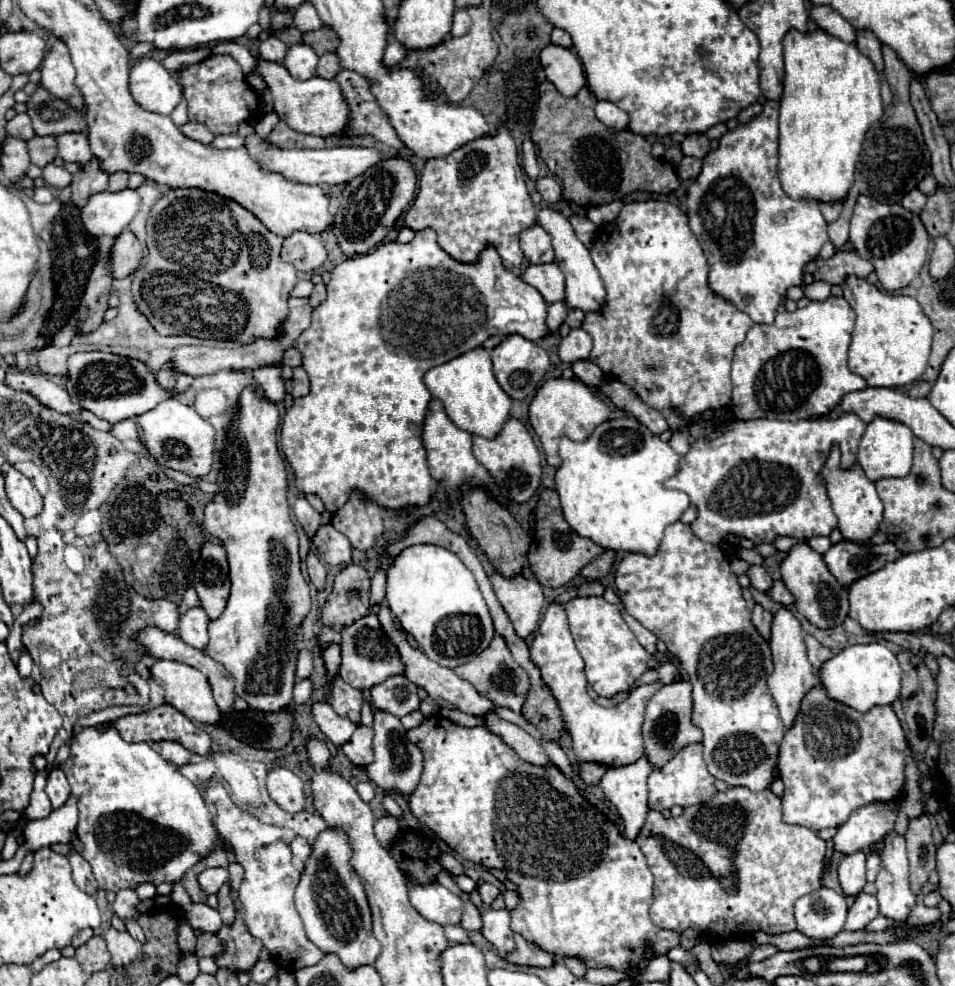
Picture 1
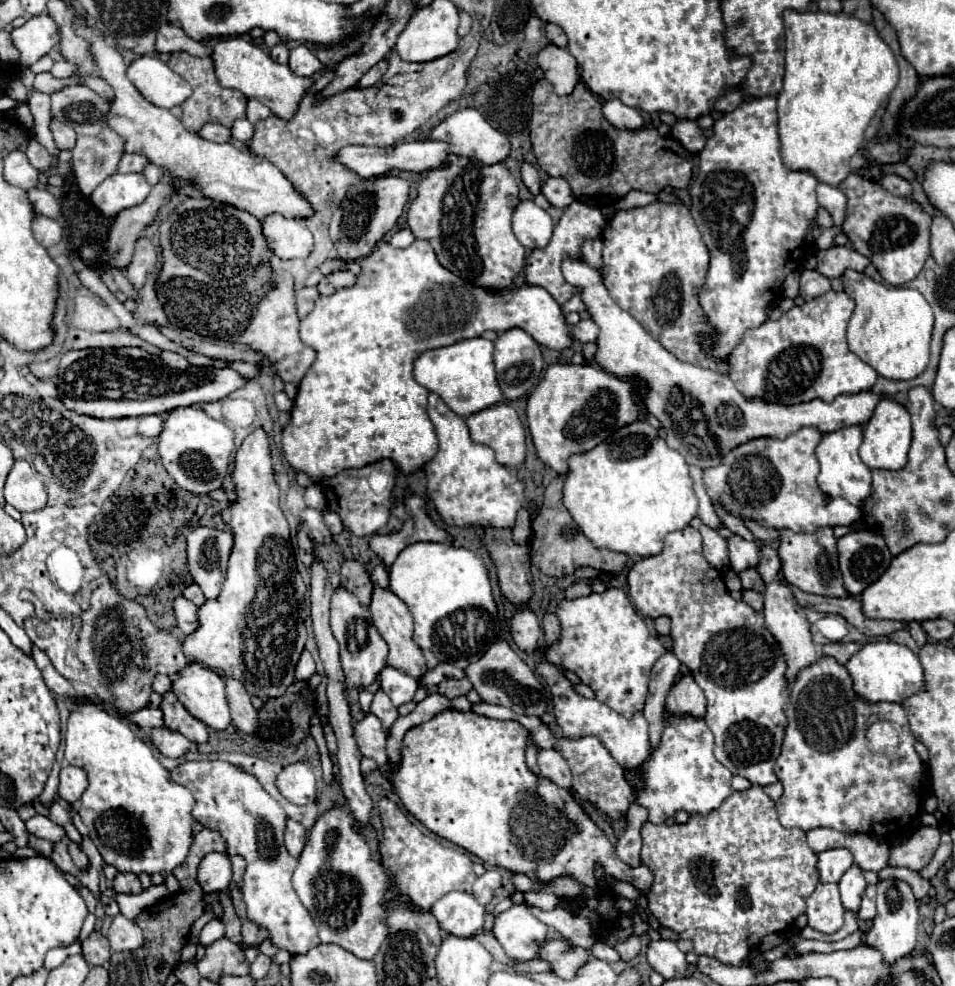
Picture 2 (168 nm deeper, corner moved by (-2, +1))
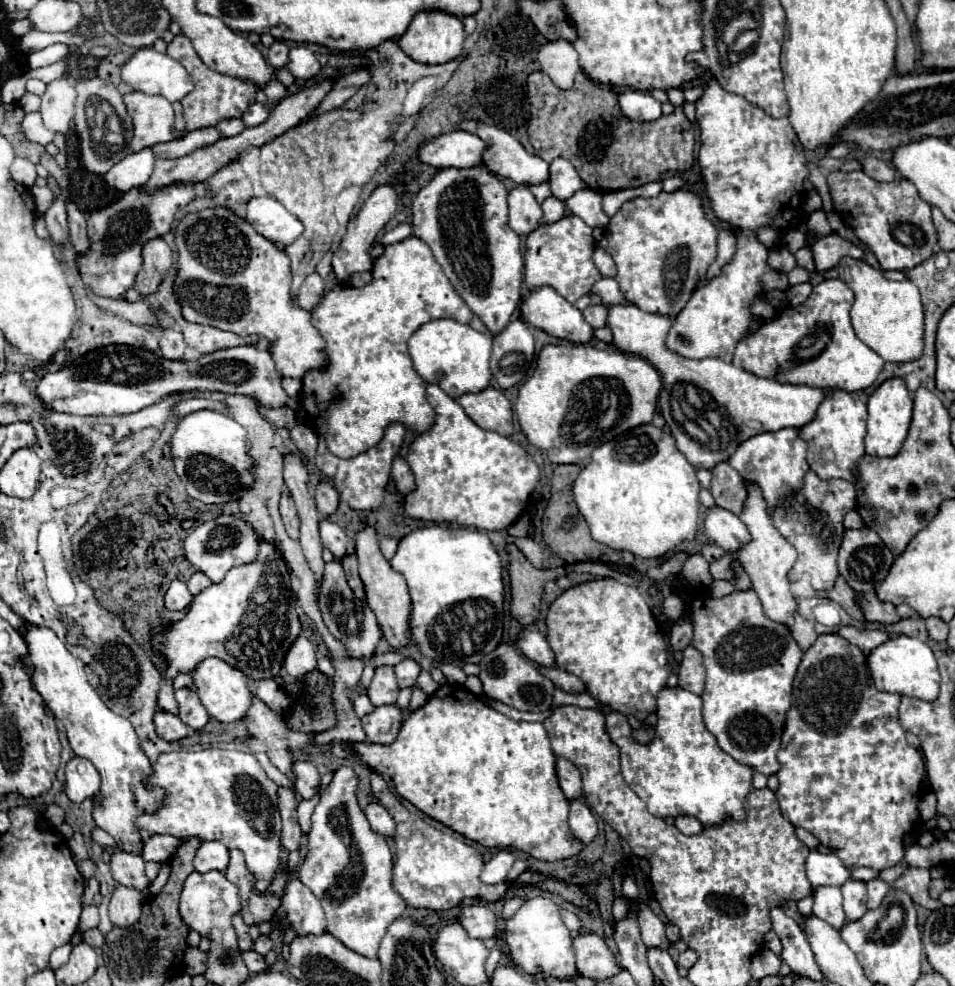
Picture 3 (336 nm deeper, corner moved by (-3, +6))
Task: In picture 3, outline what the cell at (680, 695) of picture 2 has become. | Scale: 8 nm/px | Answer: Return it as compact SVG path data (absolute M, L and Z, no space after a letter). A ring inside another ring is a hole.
M686 646L684 658L682 658L680 670L678 670L678 686L686 688L694 694L702 694L704 678L706 678L706 670L702 664L702 654L694 646Z

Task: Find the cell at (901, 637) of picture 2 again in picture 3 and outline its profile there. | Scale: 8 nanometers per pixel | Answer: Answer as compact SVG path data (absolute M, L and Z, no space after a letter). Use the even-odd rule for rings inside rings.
M874 592L872 594L860 594L856 598L856 604L860 606L860 610L868 622L892 624L892 622L900 620L900 616L896 614L896 606L890 602L880 602Z

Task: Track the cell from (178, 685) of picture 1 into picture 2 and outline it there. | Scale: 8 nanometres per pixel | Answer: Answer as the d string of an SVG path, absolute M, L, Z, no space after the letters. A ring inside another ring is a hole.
M191 663L177 679L173 679L171 691L183 703L183 707L205 725L221 731L231 723L229 707L225 699L225 683L219 673Z

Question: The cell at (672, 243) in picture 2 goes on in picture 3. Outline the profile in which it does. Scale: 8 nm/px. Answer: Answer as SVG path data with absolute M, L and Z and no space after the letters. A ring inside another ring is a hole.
M676 190L676 192L660 192L654 198L634 198L622 204L622 208L610 218L606 226L608 236L608 254L614 258L618 266L616 282L626 298L646 312L676 316L692 296L696 284L704 278L708 266L716 258L716 242L718 228L706 216L702 200L694 192Z

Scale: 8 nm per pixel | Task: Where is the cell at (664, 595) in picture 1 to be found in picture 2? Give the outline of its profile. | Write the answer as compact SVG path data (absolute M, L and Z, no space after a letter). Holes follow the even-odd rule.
M685 527L681 531L673 531L667 535L667 541L665 541L665 549L659 553L659 555L653 555L653 557L643 557L639 561L635 561L629 569L629 575L627 575L627 585L629 585L629 597L635 605L635 609L643 615L643 617L649 617L649 619L657 619L657 617L669 617L671 619L671 639L673 639L673 651L677 655L677 659L681 663L685 663L693 675L693 679L697 681L697 685L703 689L705 697L707 697L707 715L705 715L705 723L709 725L711 733L715 735L715 749L713 749L713 755L715 759L719 759L719 763L723 763L733 775L741 775L745 779L751 781L751 785L759 785L759 787L765 787L765 785L771 785L771 783L777 783L777 777L775 777L775 761L779 757L779 751L781 751L781 743L783 743L783 737L785 737L785 729L787 729L787 717L785 717L785 703L787 703L787 683L785 683L785 659L783 659L783 653L779 649L779 643L775 641L775 637L765 629L763 625L763 615L753 611L747 603L743 601L735 601L729 593L729 589L725 587L725 581L721 577L721 573L711 567L703 555L703 537L697 529L693 527Z

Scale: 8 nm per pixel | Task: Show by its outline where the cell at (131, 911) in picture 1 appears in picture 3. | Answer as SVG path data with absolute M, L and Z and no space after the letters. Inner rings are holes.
M116 850L110 858L110 870L118 884L132 886L138 890L146 890L150 880L144 874L144 858L142 854L132 854L126 850Z

